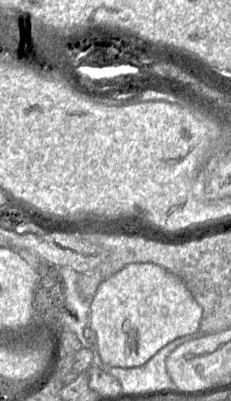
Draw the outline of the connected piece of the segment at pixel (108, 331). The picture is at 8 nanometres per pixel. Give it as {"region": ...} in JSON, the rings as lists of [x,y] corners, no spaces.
{"region":[[[131,263],[99,285],[90,302],[89,327],[96,333],[98,355],[104,366],[133,368],[147,363],[175,339],[198,333],[202,312],[180,277],[157,264]]]}

